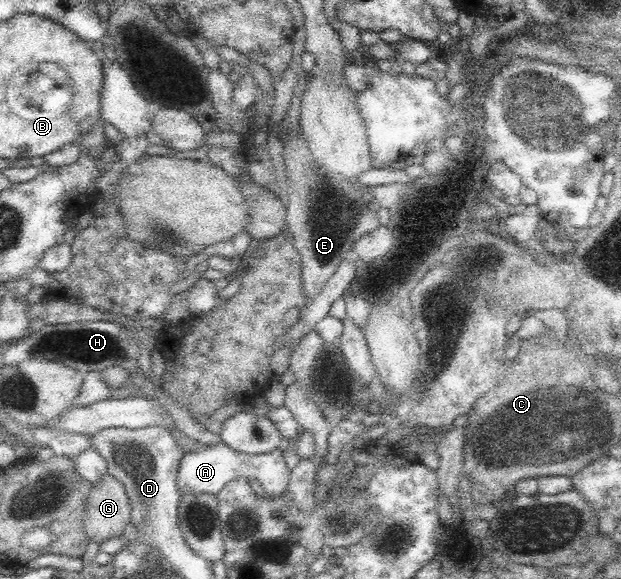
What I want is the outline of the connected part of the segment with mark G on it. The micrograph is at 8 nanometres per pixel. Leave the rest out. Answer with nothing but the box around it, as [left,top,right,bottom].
[83,474,131,544]

